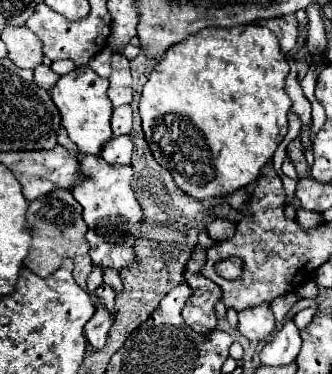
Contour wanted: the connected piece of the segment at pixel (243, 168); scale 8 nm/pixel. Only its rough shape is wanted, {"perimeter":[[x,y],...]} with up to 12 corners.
{"perimeter":[[262,25],[170,47],[140,119],[176,185],[258,179],[290,67]]}

